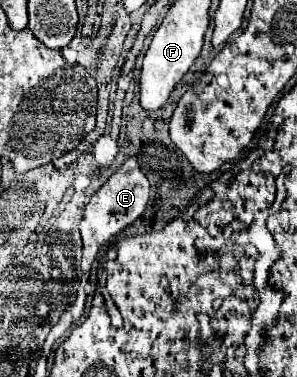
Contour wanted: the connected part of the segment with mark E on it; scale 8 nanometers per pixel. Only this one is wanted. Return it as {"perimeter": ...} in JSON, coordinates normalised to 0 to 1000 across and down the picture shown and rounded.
{"perimeter":[[[431,419],[357,483],[350,493],[303,525],[276,562],[276,584],[263,594],[269,626],[276,626],[276,653],[283,674],[296,684],[323,684],[337,658],[370,642],[397,615],[411,615],[424,599],[438,599],[451,584],[465,584],[498,541],[498,509],[505,488],[485,456],[465,440],[458,419]]]}

